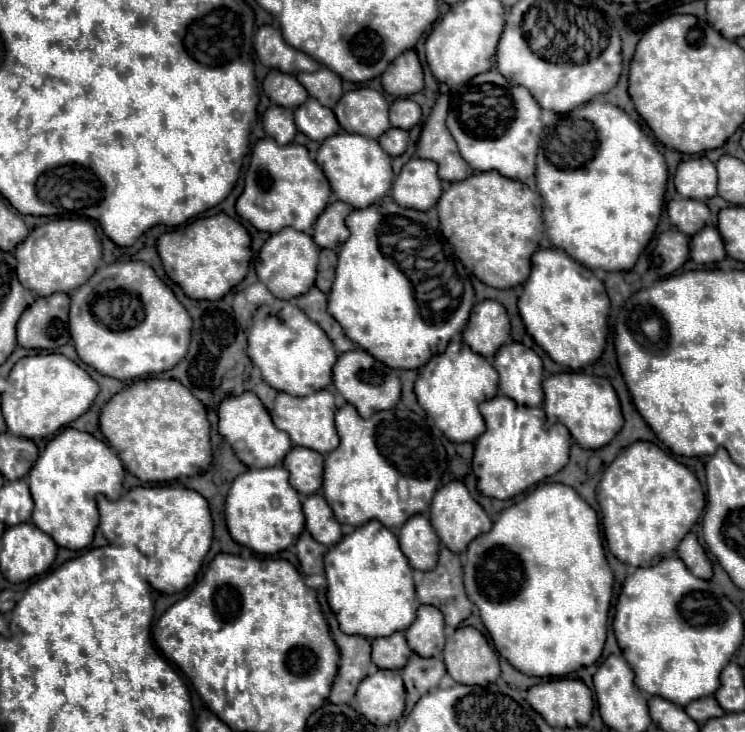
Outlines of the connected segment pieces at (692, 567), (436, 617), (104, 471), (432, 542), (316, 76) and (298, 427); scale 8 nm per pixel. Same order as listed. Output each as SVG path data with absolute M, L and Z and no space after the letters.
M688 534L680 546L678 546L678 558L684 560L686 568L694 574L700 576L702 580L710 580L712 578L712 564L704 552L704 548L700 546L698 538L694 534Z
M420 606L410 628L404 630L408 646L422 658L440 654L444 648L444 616L434 606Z
M74 428L60 432L42 451L28 472L28 486L34 498L32 522L42 532L48 532L58 546L82 550L92 542L98 526L98 508L94 498L96 494L104 494L110 500L120 498L124 466L108 444Z
M412 516L412 520L408 520L400 532L398 532L398 540L400 540L400 548L404 552L404 556L408 558L410 566L416 570L432 570L438 562L438 536L432 532L430 520L426 516Z
M320 68L312 74L300 72L296 74L296 78L300 80L300 84L304 84L308 94L326 108L334 108L342 96L342 80L328 68Z
M318 390L312 396L304 396L304 398L294 398L286 392L278 392L270 416L272 416L272 422L276 424L276 428L284 430L290 436L294 446L304 446L304 448L316 450L320 454L328 454L338 446L334 412L336 412L334 394L328 390Z

